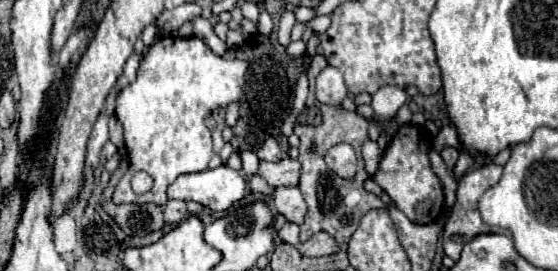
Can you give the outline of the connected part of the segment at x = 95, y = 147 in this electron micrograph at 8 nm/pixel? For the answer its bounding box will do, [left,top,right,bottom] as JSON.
[87,110,109,168]

